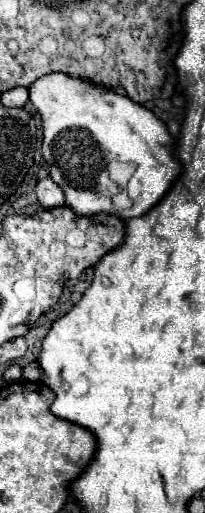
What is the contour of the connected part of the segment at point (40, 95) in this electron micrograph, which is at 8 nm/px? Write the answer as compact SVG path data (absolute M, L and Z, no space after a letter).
M48 73L36 79L30 87L30 101L42 115L44 123L44 143L42 143L42 157L50 165L50 177L64 189L66 205L72 207L72 197L78 201L80 197L80 213L78 215L94 215L94 213L116 213L112 205L112 195L108 191L120 191L120 187L108 177L108 163L136 163L136 171L128 183L128 195L132 199L132 207L126 211L118 211L122 219L132 219L148 213L174 185L174 181L182 173L182 165L176 157L176 139L168 133L164 121L160 121L152 111L134 103L126 95L118 95L108 91L106 87L94 87L84 83L84 79L72 79L64 73Z

